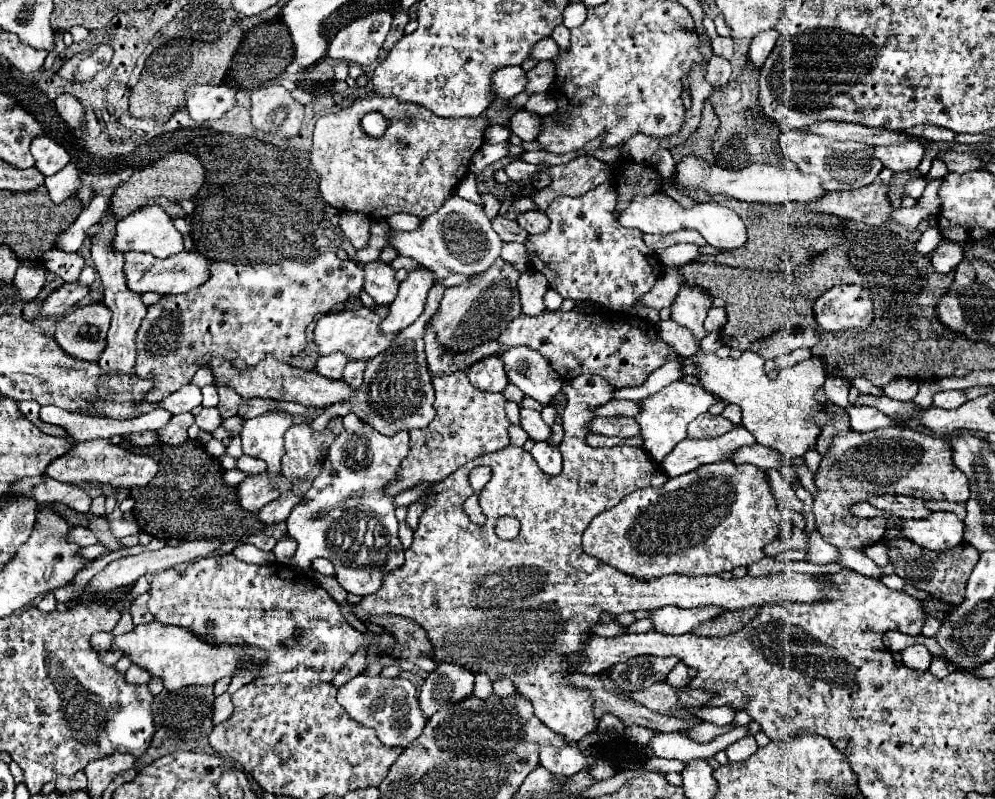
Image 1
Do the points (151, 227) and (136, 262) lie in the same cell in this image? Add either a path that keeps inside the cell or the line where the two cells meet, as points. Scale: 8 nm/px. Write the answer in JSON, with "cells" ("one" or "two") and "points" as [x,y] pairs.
{"cells":"two","points":[[125,254],[128,251],[148,252],[156,257],[165,259],[185,250]]}

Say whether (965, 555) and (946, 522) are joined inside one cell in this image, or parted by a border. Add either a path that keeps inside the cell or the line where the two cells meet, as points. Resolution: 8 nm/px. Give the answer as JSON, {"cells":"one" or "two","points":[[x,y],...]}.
{"cells":"two","points":[[887,530],[897,528],[904,537],[912,540],[916,545],[935,552],[952,549],[952,547],[956,547],[956,545],[963,542]]}

